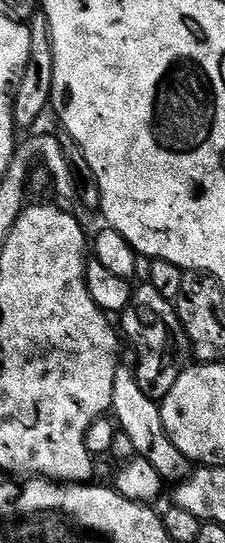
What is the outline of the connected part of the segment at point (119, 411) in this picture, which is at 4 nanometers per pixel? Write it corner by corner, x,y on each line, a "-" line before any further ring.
118,367
113,387
111,416
123,436
129,439
130,446
134,448
132,451
147,462
151,462
151,466
155,466
155,470
159,470
162,480
177,482
186,475
185,456
173,445
171,438
167,438
167,430
163,430
160,403
147,398
147,394
143,394
143,390
139,390
137,374
132,367

